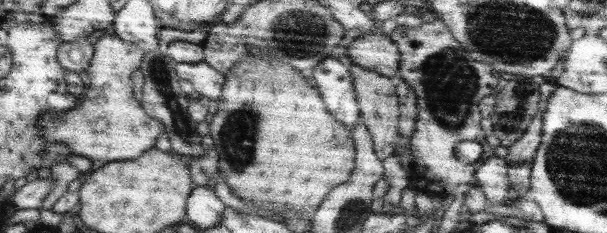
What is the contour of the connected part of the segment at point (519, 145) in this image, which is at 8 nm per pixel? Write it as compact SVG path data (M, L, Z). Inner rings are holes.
M539 105L538 112L532 117L521 137L506 147L507 154L504 160L507 167L511 167L520 161L530 162L532 160L536 149L540 146L542 111L543 105Z

